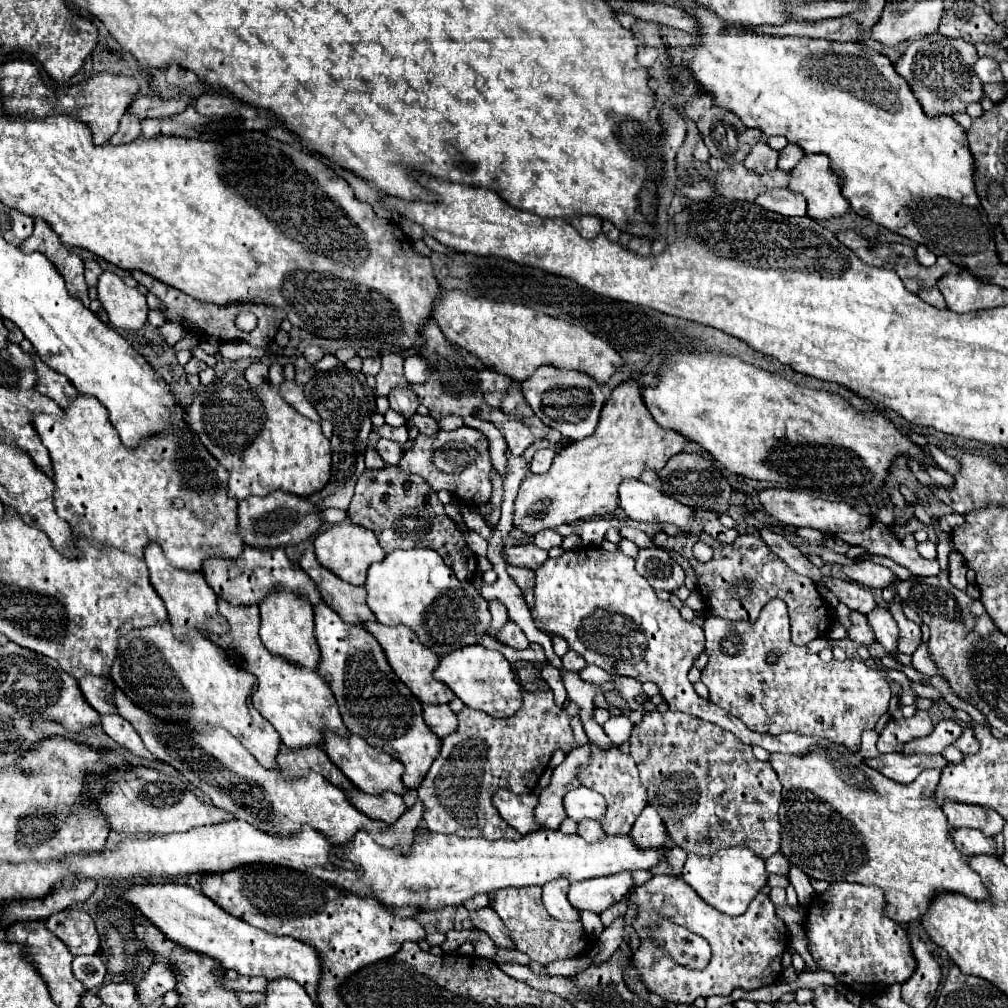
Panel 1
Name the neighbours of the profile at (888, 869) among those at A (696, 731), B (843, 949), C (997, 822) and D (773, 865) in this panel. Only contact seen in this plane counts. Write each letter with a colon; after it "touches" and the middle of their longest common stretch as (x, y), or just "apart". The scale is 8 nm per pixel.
A: touches (780, 802)
B: touches (882, 894)
C: touches (945, 816)
D: touches (785, 857)

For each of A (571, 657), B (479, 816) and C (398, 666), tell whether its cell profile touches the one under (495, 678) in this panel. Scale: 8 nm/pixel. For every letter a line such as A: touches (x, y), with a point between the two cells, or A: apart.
A: apart
B: touches (495, 716)
C: touches (442, 682)

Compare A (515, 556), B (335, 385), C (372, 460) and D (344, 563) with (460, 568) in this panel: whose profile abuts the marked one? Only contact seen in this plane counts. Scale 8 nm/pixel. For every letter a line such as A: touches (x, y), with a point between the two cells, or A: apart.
A: apart
B: touches (353, 489)
C: touches (376, 469)
D: touches (370, 530)

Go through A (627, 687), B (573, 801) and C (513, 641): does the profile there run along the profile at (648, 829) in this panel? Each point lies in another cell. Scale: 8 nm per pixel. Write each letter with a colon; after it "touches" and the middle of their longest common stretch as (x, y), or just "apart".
A: apart
B: apart
C: apart

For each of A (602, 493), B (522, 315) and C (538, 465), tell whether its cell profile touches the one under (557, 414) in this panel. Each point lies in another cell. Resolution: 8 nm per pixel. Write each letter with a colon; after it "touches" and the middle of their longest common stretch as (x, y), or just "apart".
A: touches (597, 422)
B: touches (565, 370)
C: apart

